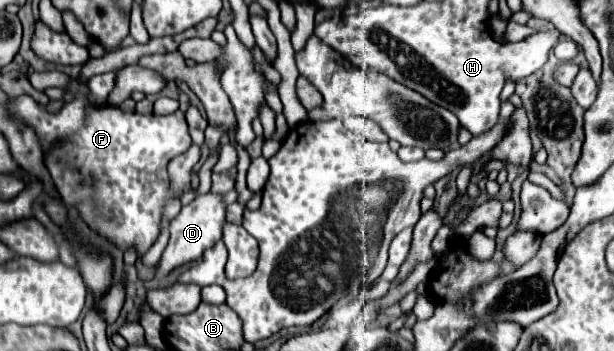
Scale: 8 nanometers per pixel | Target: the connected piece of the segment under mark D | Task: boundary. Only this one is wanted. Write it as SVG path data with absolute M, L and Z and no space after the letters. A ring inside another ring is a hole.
M208 192L204 196L196 198L196 212L190 212L190 204L182 206L180 214L170 222L170 240L166 250L162 252L162 258L156 268L156 278L166 278L174 268L200 260L202 254L212 248L218 240L222 240L222 228L226 222L226 202L224 194Z

